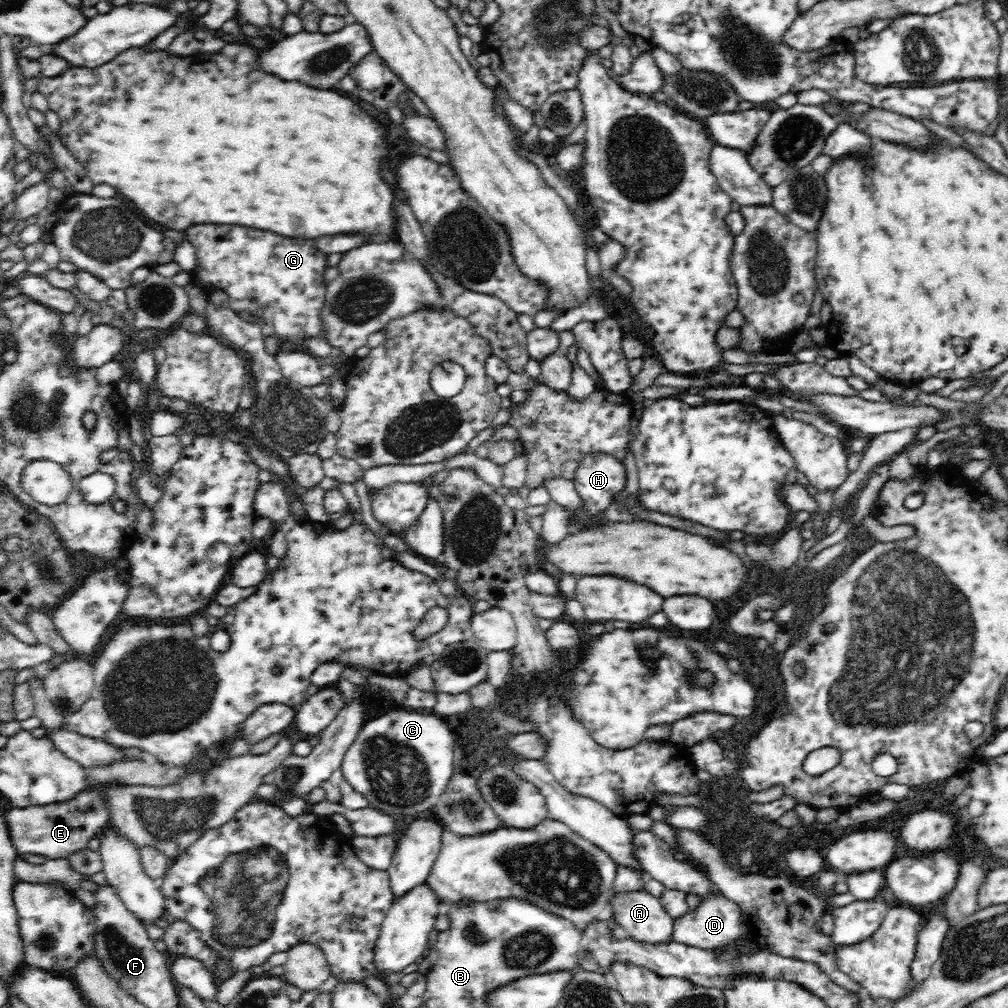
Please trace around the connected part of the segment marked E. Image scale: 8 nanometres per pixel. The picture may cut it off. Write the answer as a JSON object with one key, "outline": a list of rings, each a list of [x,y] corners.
{"outline":[[[101,786],[79,792],[72,800],[45,805],[12,807],[4,810],[4,824],[8,827],[9,840],[19,855],[38,854],[48,859],[69,858],[75,851],[87,848],[94,836],[100,836],[102,830],[110,827],[108,811],[104,798],[101,798]]]}

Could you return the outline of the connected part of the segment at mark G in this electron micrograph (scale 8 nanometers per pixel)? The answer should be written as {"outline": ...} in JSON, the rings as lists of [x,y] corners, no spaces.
{"outline":[[[202,224],[202,226],[196,226],[196,228],[188,228],[188,240],[192,242],[192,246],[195,248],[196,254],[198,254],[198,262],[191,270],[195,274],[197,280],[201,282],[207,282],[210,286],[216,289],[222,290],[229,296],[229,307],[240,312],[249,312],[252,315],[262,318],[264,321],[272,324],[275,330],[276,336],[284,342],[286,339],[296,340],[296,338],[304,338],[304,336],[314,336],[322,338],[320,319],[317,318],[317,309],[320,308],[321,302],[324,300],[325,285],[327,281],[322,280],[322,274],[326,270],[326,254],[322,252],[316,252],[316,246],[314,246],[314,240],[296,240],[296,238],[284,238],[284,236],[278,236],[274,232],[260,232],[260,230],[254,230],[254,228],[232,228],[228,224]]]}

